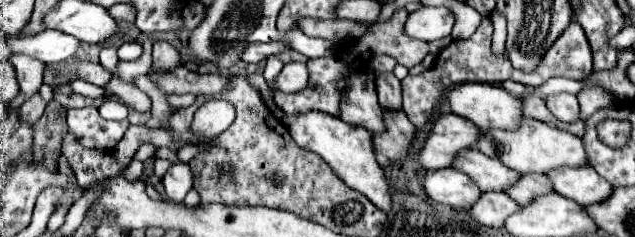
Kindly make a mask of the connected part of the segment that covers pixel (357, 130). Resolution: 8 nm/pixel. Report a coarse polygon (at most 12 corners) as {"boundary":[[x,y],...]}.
{"boundary":[[283,113],[299,147],[321,155],[385,213],[389,185],[371,133],[337,115]]}

